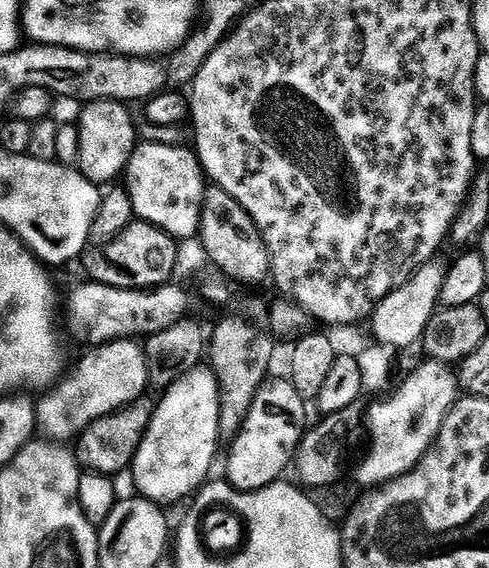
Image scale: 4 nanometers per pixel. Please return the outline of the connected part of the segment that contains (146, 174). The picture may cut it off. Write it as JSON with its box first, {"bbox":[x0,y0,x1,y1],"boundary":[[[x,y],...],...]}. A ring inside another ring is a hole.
{"bbox":[127,143,207,242],"boundary":[[[138,143],[129,160],[127,177],[129,176],[128,195],[133,202],[133,212],[138,221],[153,224],[162,228],[166,234],[178,242],[184,242],[198,235],[201,231],[202,213],[205,211],[207,197],[207,177],[205,169],[201,167],[196,151],[192,147],[176,148],[173,144],[145,144]]]}

